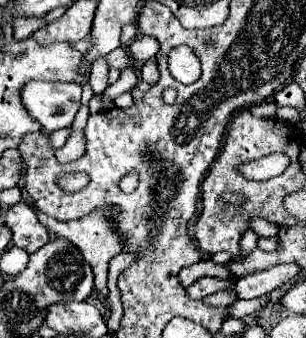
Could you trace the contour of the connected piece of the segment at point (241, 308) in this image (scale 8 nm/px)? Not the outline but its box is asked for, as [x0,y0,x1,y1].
[229,297,269,317]

